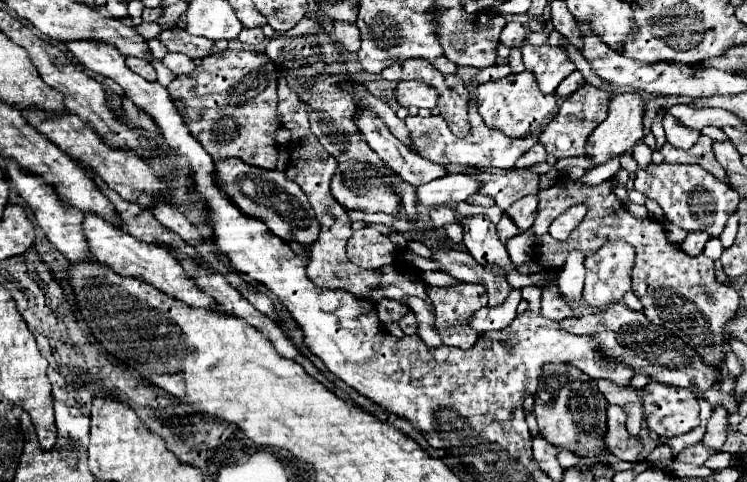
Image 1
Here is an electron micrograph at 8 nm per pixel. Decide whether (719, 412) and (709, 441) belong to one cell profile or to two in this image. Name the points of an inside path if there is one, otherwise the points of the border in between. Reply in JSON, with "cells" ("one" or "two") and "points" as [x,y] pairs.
{"cells":"one","points":[[714,428]]}

